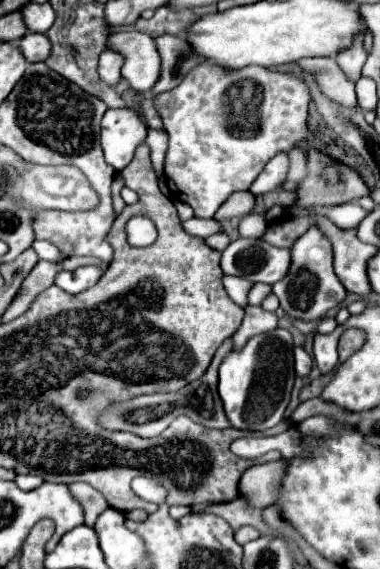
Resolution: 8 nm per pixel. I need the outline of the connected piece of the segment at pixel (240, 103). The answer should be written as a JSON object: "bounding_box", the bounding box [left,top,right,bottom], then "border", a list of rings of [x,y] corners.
{"bounding_box":[154,65,308,219],"border":[[[196,65],[176,89],[160,93],[154,99],[156,111],[170,135],[170,147],[164,167],[170,197],[174,201],[188,203],[194,209],[196,217],[212,219],[216,209],[228,199],[230,193],[246,191],[252,185],[268,159],[272,159],[278,151],[288,153],[308,135],[308,103],[308,85],[296,73],[280,73],[264,67],[220,71],[212,65]]]}

